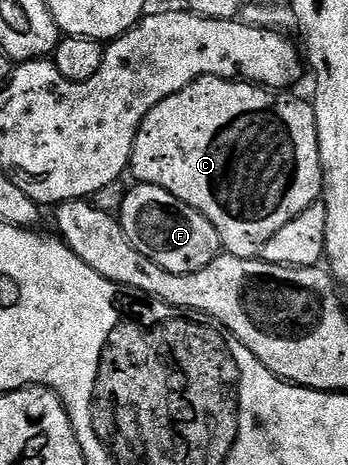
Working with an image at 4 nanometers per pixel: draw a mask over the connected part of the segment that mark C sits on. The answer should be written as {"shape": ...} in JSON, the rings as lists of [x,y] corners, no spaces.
{"shape":[[[197,78],[195,82],[188,84],[188,88],[176,92],[165,98],[160,104],[156,104],[156,108],[152,108],[152,112],[148,112],[148,116],[140,124],[128,170],[131,175],[134,173],[138,177],[135,179],[139,183],[164,188],[172,196],[176,196],[181,202],[188,204],[193,210],[199,210],[218,230],[223,251],[237,258],[259,257],[264,244],[268,244],[268,240],[272,240],[272,236],[276,236],[276,232],[280,232],[280,228],[284,228],[284,224],[288,224],[288,220],[300,216],[300,212],[304,212],[304,208],[319,201],[324,194],[322,161],[320,160],[318,129],[316,128],[313,105],[307,99],[305,102],[302,98],[293,98],[290,92],[275,92],[253,82],[229,78]]]}

